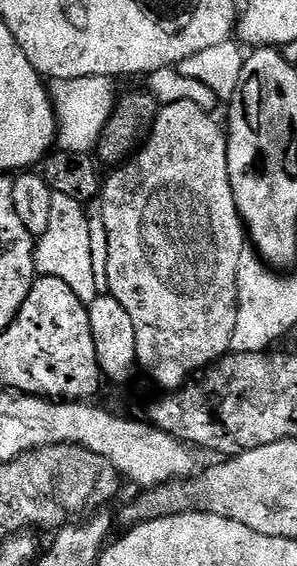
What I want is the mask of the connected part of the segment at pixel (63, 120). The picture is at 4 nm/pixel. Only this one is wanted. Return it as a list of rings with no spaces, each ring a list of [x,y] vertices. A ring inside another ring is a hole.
[[[100,75],[54,79],[48,84],[49,99],[53,102],[53,112],[57,118],[56,150],[87,155],[96,148],[111,113],[117,108],[119,90],[113,83],[116,82],[110,76]]]

